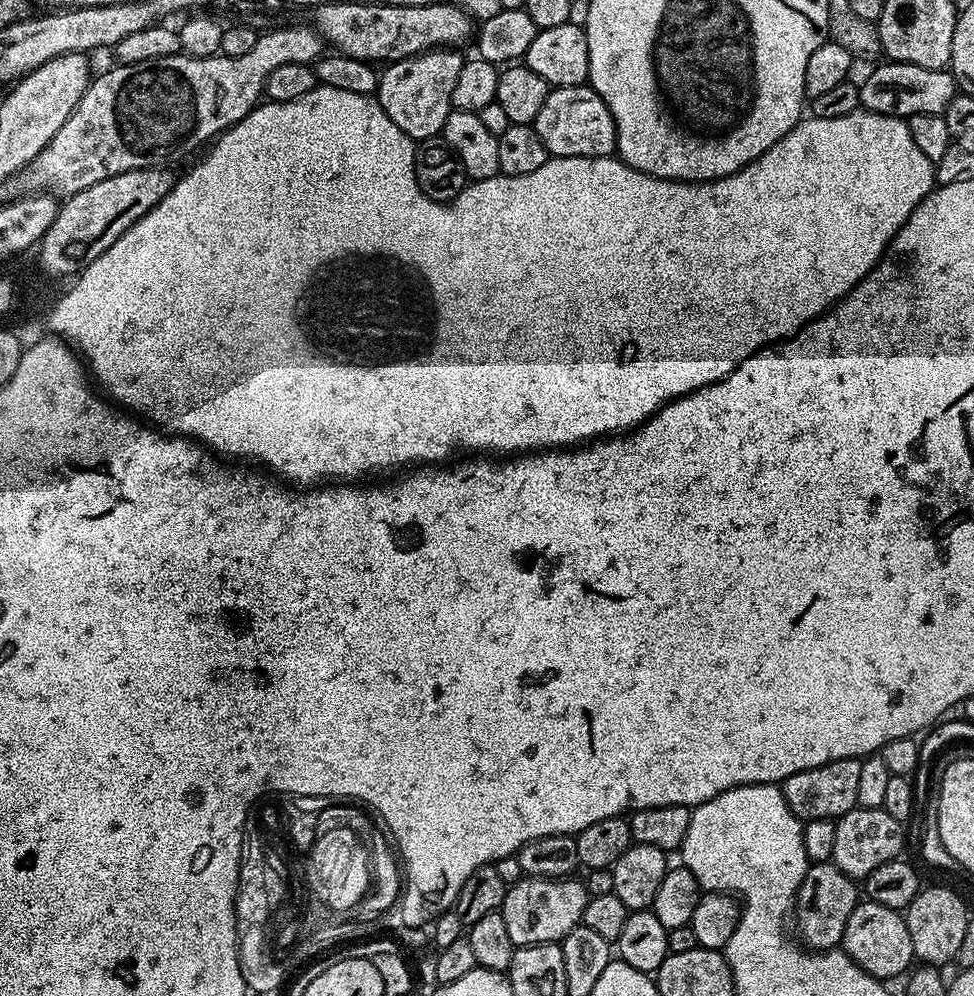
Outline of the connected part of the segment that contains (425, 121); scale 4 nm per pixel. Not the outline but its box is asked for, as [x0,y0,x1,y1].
[376,48,464,142]

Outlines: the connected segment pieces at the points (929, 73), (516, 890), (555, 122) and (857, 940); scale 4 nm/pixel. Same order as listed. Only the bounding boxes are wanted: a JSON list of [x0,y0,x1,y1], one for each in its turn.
[[859,62,956,118],[499,876,588,946],[534,86,616,156],[842,902,914,978]]

